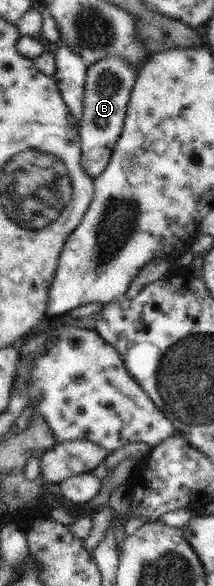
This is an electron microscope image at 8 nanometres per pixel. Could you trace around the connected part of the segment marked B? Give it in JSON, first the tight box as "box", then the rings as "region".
{"box":[79,58,137,178],"region":[[[121,58],[104,59],[87,67],[84,108],[79,137],[81,166],[93,178],[98,178],[110,162],[112,151],[123,131],[127,104],[137,76],[135,66]]]}

